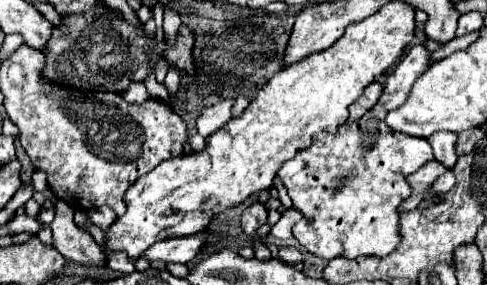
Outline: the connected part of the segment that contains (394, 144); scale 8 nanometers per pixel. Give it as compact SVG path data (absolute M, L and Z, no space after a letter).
M428 39L414 45L408 51L408 55L400 59L396 69L384 81L384 93L382 93L380 101L362 119L358 119L354 123L340 125L336 133L328 133L328 131L318 133L308 149L298 151L298 157L286 161L282 165L282 169L278 171L278 177L284 183L284 187L288 189L288 195L292 199L294 207L302 211L300 223L296 223L292 229L294 237L310 253L314 253L326 261L330 261L338 255L344 255L350 259L360 257L360 255L386 257L400 245L402 235L398 229L398 207L396 205L400 205L402 199L410 197L410 185L406 183L404 177L408 173L418 171L424 163L432 161L434 153L426 139L410 137L410 135L394 133L394 131L386 129L384 117L390 109L398 109L406 101L414 81L430 67L430 51L426 49L426 41Z

